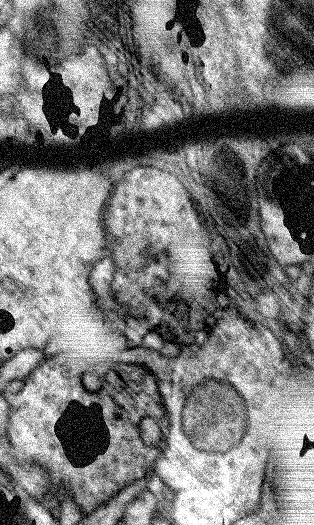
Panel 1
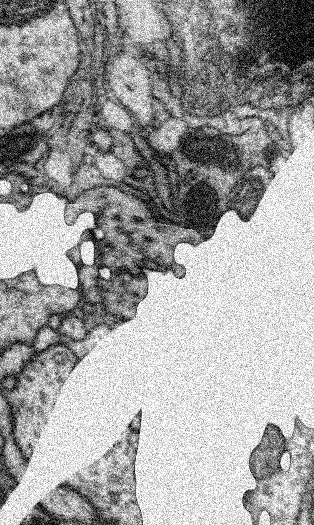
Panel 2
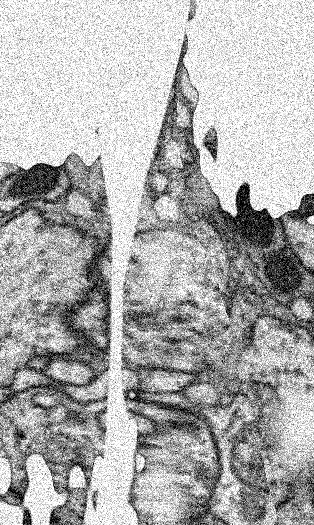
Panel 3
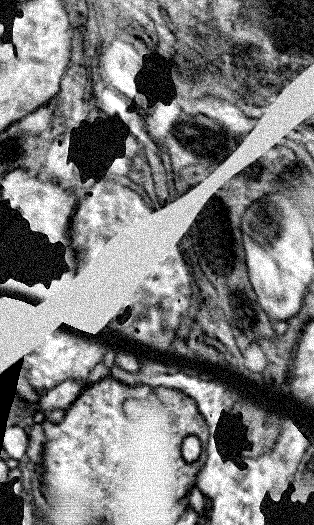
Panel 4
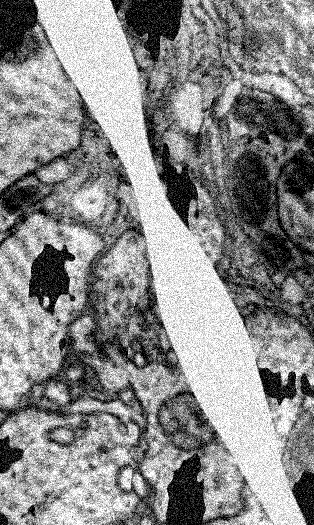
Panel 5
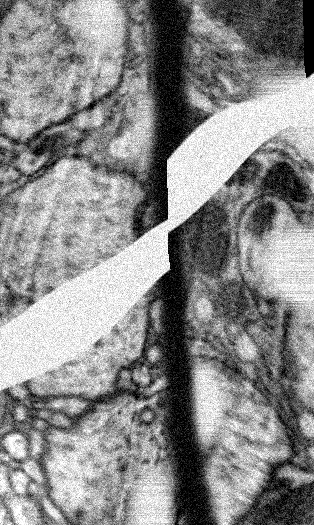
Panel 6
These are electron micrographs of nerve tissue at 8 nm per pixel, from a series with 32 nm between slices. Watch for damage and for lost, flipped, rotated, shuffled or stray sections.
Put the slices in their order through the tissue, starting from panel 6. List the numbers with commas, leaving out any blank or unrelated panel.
6, 5, 4, 1, 2, 3

